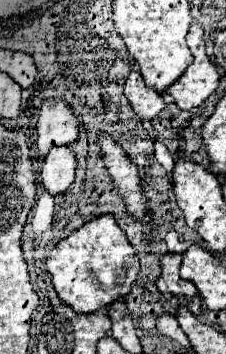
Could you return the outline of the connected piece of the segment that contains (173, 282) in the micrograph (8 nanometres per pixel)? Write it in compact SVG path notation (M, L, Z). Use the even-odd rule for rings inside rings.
M165 253L161 257L161 277L157 279L159 291L171 295L185 295L185 297L197 295L197 287L191 281L179 277L179 265L181 265L179 253Z

